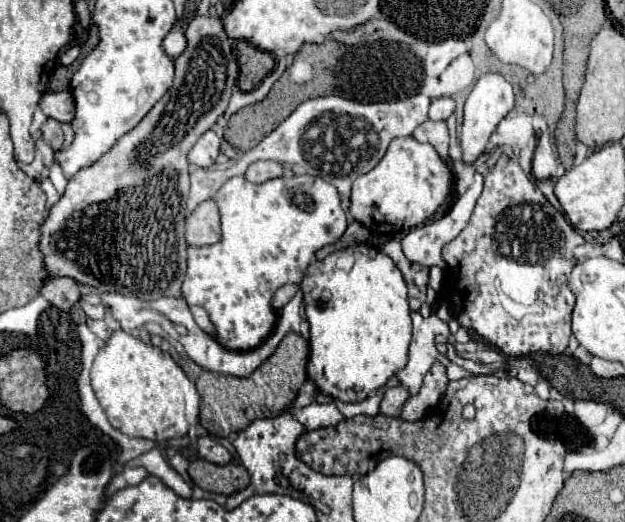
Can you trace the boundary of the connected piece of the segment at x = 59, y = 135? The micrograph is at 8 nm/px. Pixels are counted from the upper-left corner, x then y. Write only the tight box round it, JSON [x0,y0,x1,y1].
[41,118,63,150]

